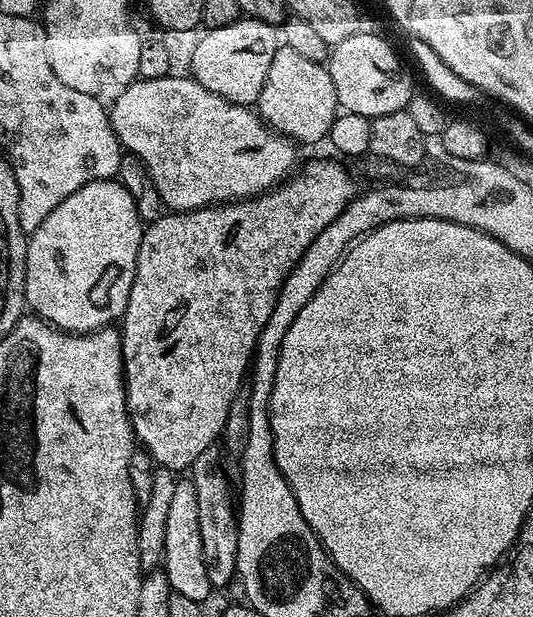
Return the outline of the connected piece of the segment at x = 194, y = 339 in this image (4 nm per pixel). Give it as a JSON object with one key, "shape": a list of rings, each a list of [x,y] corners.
{"shape":[[[336,159],[313,160],[310,164],[302,163],[293,175],[277,185],[271,192],[262,196],[253,196],[250,200],[235,200],[231,204],[215,204],[212,208],[200,208],[194,212],[174,212],[162,214],[159,219],[152,221],[141,233],[141,245],[137,255],[135,282],[131,286],[131,298],[127,302],[127,310],[119,324],[121,333],[121,353],[125,359],[125,401],[129,407],[129,425],[133,428],[136,443],[144,451],[151,454],[154,465],[166,468],[169,472],[181,472],[189,468],[213,443],[222,439],[224,423],[235,394],[239,393],[242,383],[247,380],[251,368],[253,353],[257,347],[257,339],[267,326],[267,318],[271,318],[271,310],[275,310],[275,302],[279,298],[279,290],[291,274],[291,270],[303,258],[307,246],[319,238],[322,230],[327,230],[339,214],[349,205],[353,197],[358,195],[359,187],[353,181],[353,176]]]}

